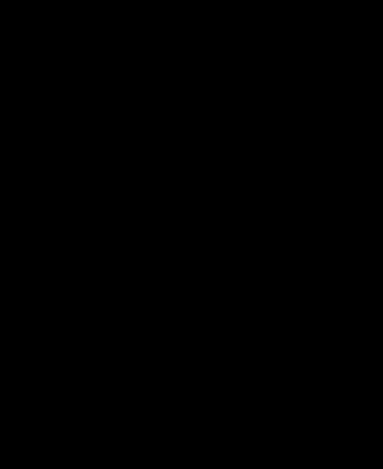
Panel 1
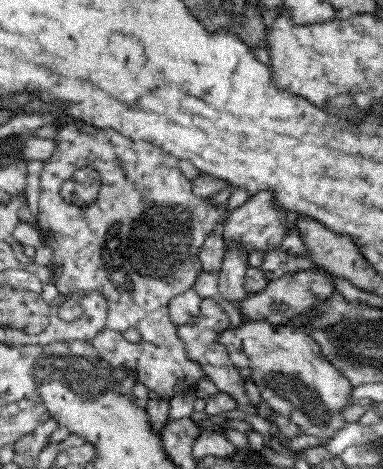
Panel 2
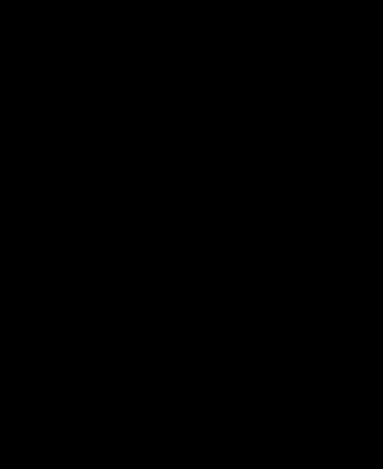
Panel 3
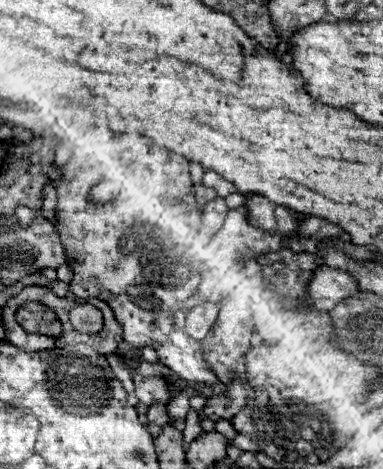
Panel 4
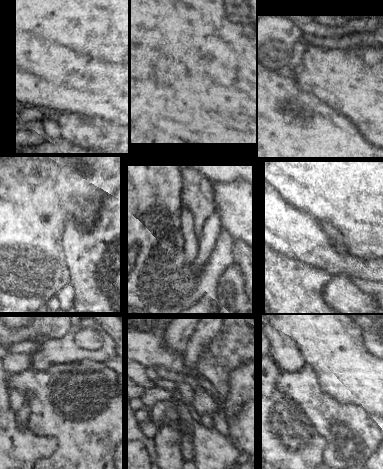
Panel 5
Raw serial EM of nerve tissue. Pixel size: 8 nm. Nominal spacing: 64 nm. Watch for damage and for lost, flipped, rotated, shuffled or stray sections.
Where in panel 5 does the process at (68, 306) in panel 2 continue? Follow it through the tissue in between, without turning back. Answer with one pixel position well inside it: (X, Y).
(91, 338)

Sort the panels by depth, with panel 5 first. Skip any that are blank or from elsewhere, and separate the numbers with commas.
5, 4, 2

